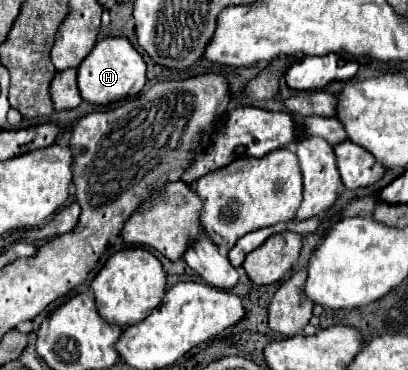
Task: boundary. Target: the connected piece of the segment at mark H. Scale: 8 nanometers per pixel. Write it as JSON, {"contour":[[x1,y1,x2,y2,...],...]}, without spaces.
{"contour":[[105,37,77,67,77,83,81,97,93,105,107,105,129,95,137,95,145,87,145,61,127,37]]}

